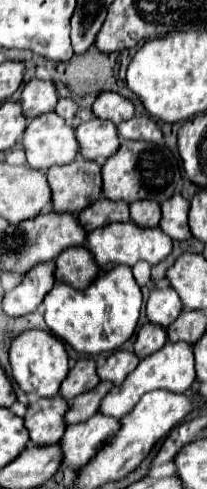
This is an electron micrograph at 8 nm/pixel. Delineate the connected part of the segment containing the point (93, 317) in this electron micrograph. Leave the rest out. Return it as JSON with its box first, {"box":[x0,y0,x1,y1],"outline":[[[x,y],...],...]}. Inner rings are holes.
{"box":[43,265,141,355],"outline":[[[117,265],[111,271],[103,271],[83,291],[71,289],[71,285],[55,283],[43,303],[45,323],[55,337],[67,341],[77,353],[99,355],[117,351],[133,335],[141,313],[141,289],[135,283],[131,267]]]}

